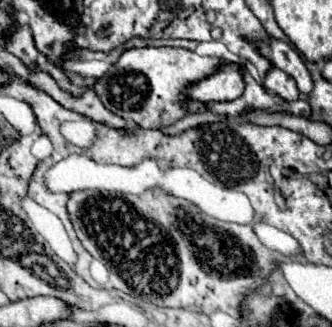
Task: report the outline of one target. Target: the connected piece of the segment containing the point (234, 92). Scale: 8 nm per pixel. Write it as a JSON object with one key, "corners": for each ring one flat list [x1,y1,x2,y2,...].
{"corners":[[224,62,216,74,204,78,198,84,192,84,188,88,188,96,192,100,200,100,200,102,226,102,232,98,238,98,244,92,244,80,240,74,240,64,236,62]]}

